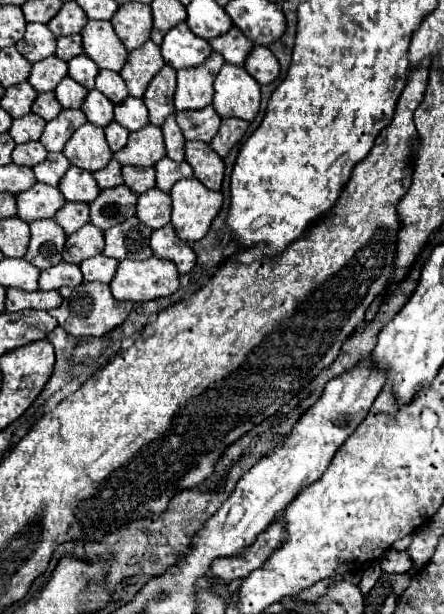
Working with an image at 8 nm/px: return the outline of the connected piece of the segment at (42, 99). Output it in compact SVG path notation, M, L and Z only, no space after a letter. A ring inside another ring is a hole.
M39 93L31 111L37 113L37 115L41 115L45 121L51 121L51 119L55 119L59 115L61 105L57 103L55 93Z

